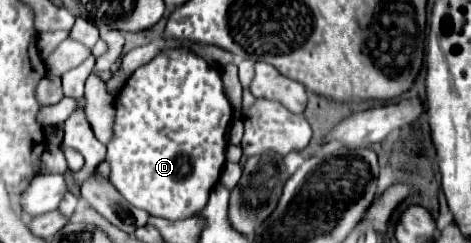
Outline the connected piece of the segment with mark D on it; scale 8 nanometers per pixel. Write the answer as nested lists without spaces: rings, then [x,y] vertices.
[[[163,49],[153,61],[149,61],[147,65],[139,67],[125,83],[123,91],[119,93],[119,97],[115,99],[115,109],[117,109],[117,117],[115,117],[115,135],[113,141],[107,145],[107,161],[111,165],[111,183],[117,187],[117,191],[135,207],[145,209],[149,215],[161,217],[161,219],[169,219],[169,221],[179,221],[179,219],[189,219],[197,213],[203,211],[207,199],[209,199],[209,191],[215,187],[215,183],[221,177],[223,165],[225,165],[225,149],[227,149],[227,129],[229,123],[233,119],[233,107],[225,95],[223,89],[223,81],[221,75],[215,67],[211,67],[205,59],[197,57],[195,53],[191,53],[189,49]]]

